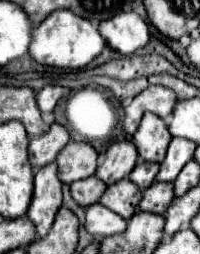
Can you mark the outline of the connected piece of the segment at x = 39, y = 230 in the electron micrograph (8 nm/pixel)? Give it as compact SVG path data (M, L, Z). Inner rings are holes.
M50 163L34 173L34 195L26 211L36 227L36 237L44 237L62 205L62 183L56 175L56 163Z

